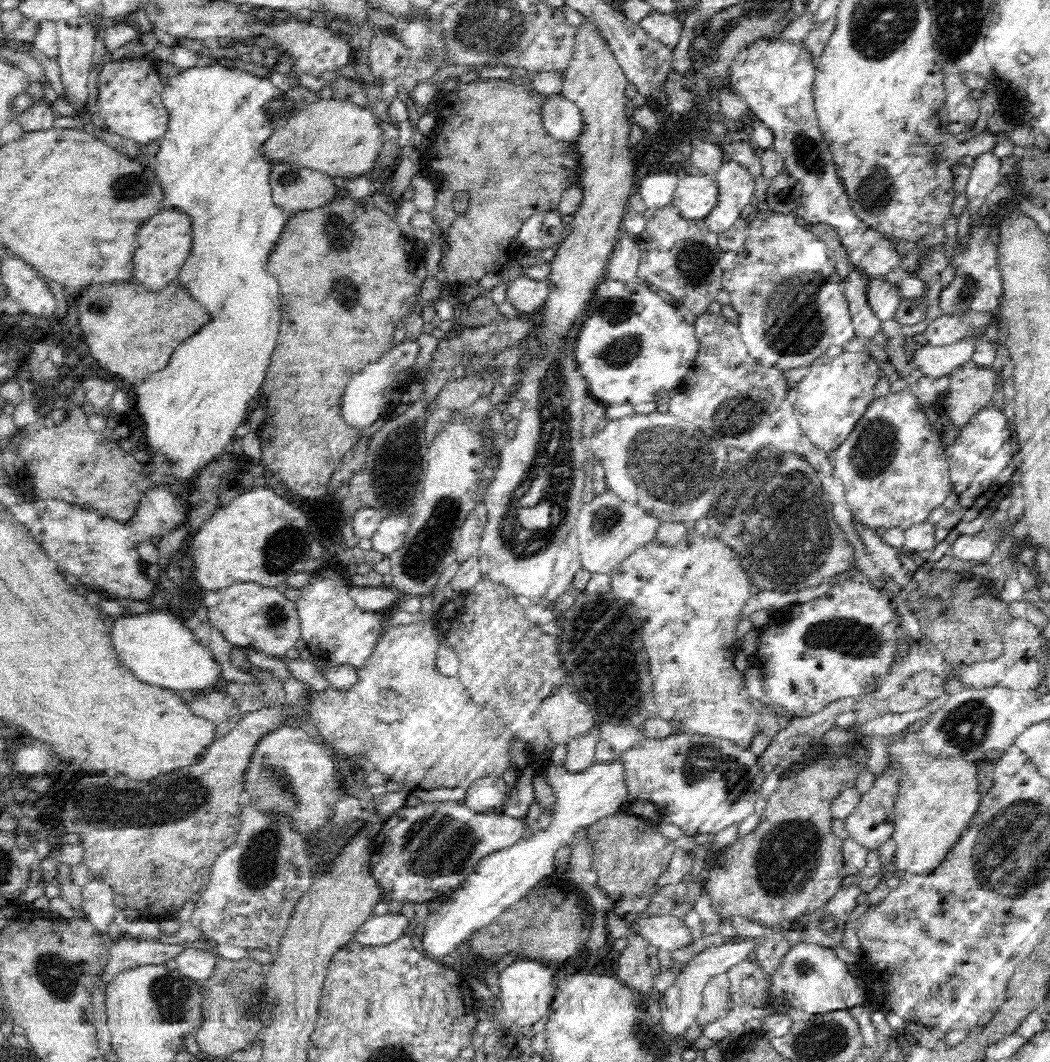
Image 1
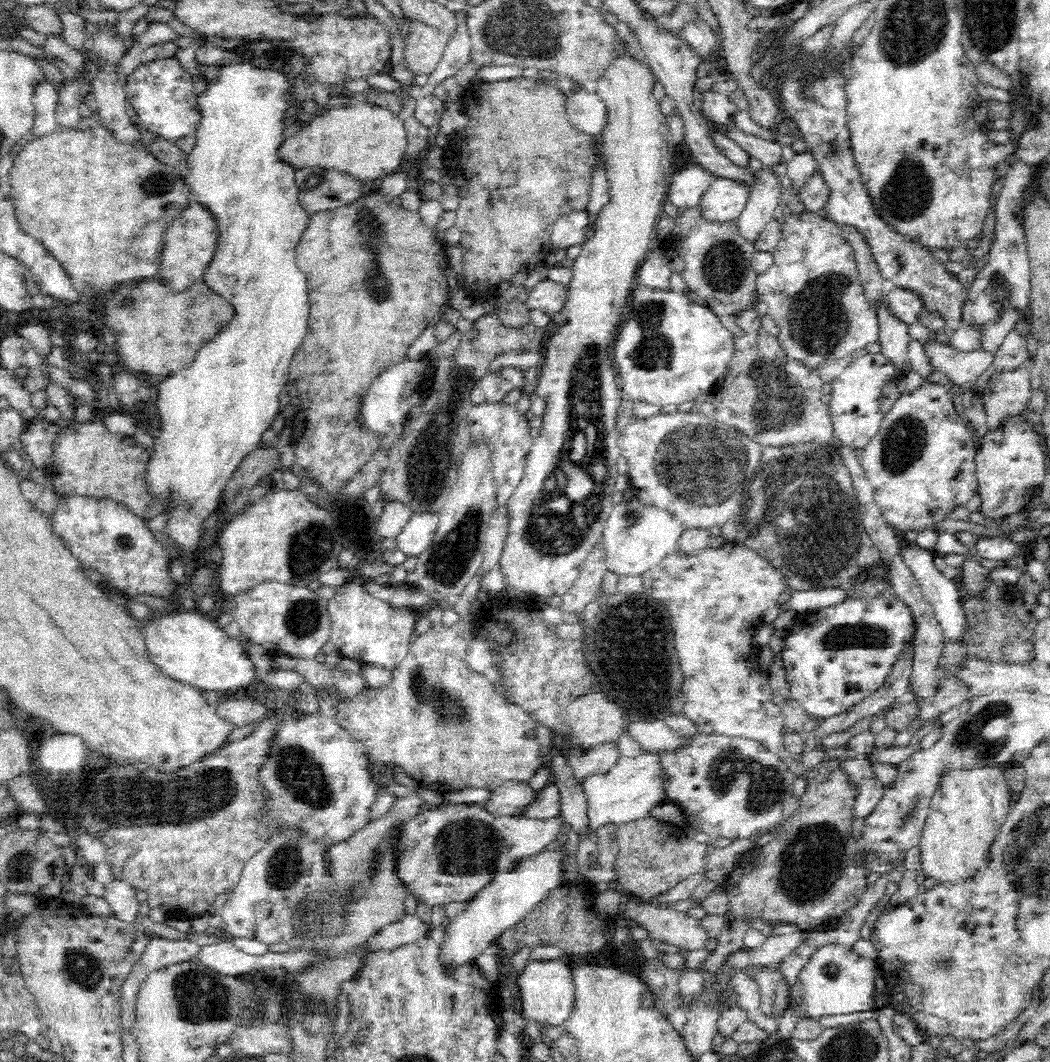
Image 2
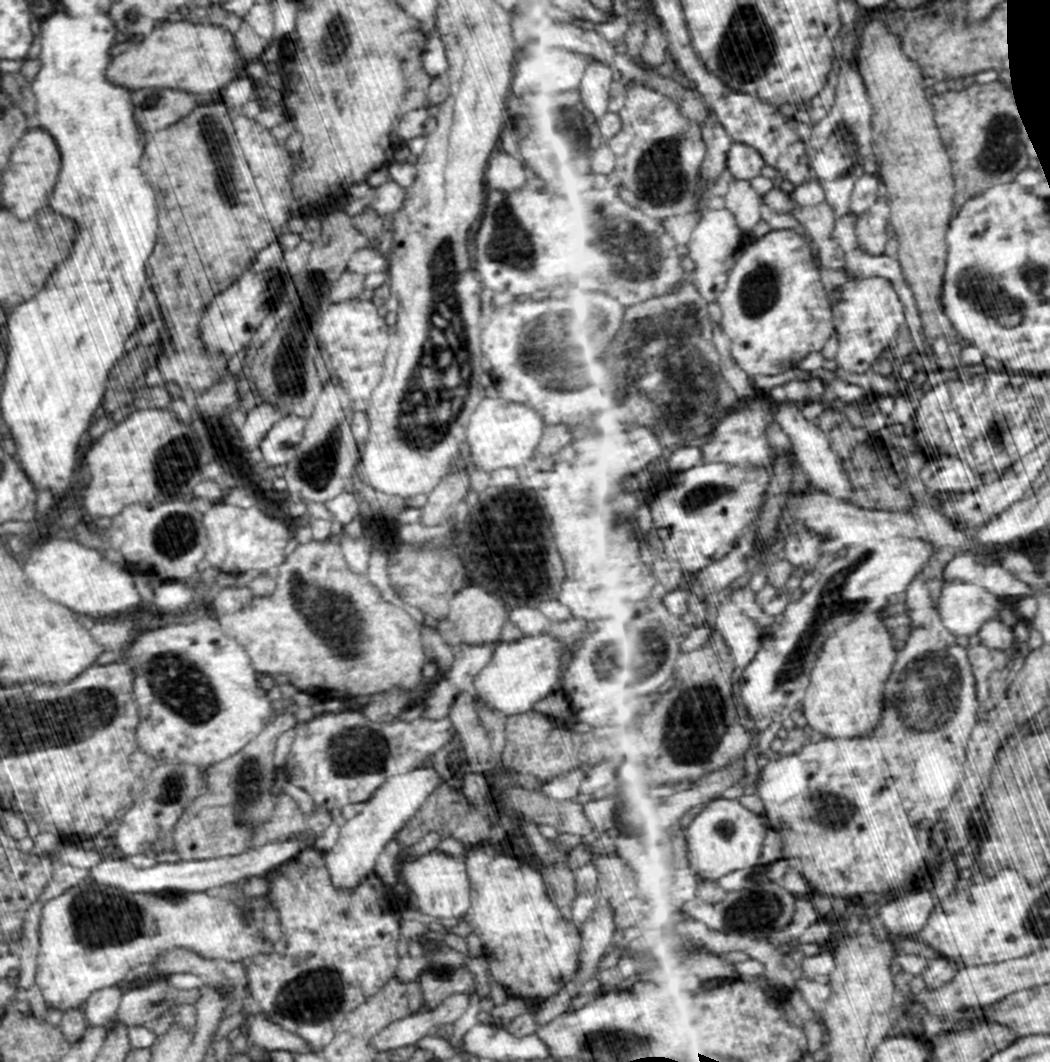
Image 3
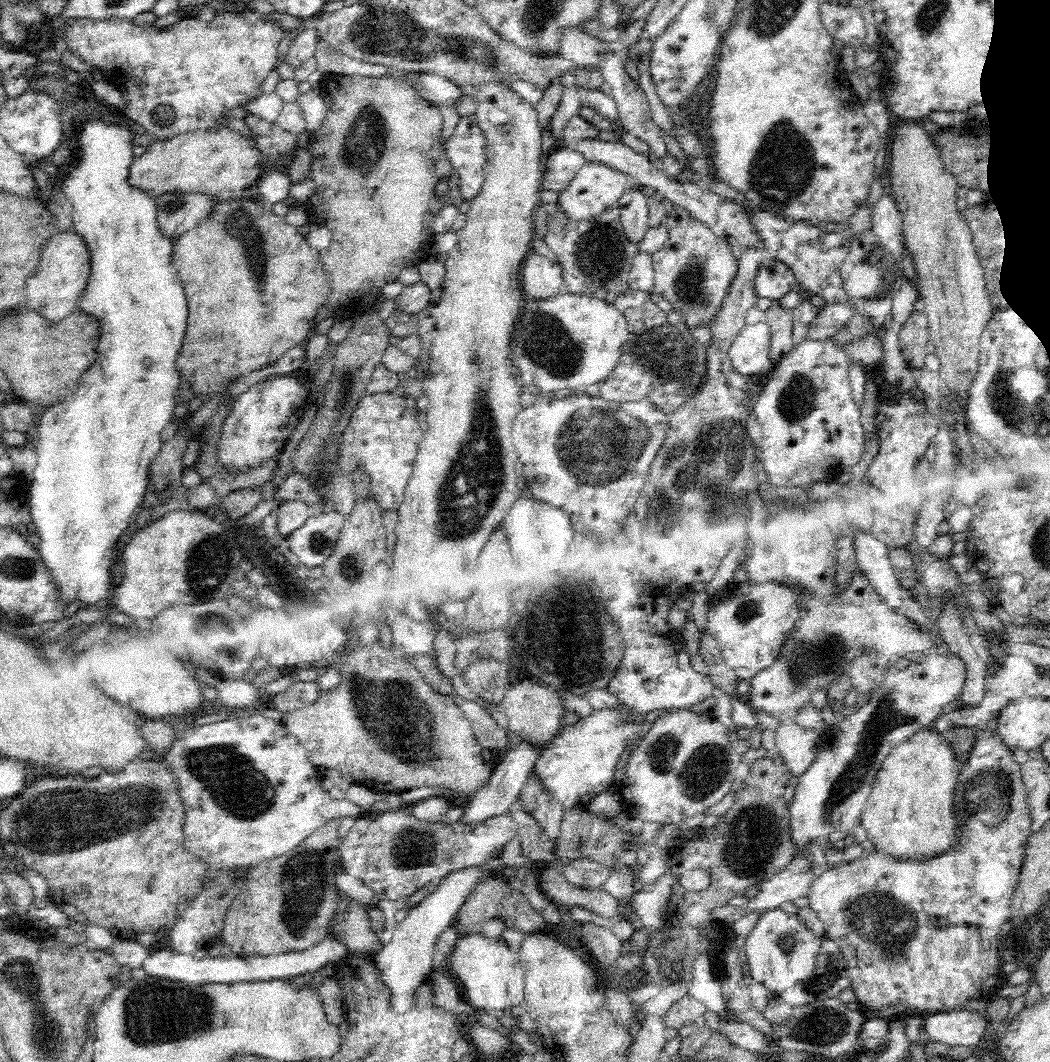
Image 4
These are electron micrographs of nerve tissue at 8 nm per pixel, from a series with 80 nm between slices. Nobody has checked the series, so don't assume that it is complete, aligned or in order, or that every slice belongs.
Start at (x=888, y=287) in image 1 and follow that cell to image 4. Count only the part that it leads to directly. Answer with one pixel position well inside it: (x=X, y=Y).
(x=775, y=280)

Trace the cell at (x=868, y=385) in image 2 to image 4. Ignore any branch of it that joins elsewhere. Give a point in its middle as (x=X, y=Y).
(x=750, y=354)

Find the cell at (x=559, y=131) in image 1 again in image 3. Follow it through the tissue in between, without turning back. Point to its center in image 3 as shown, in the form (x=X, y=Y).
(x=419, y=1)

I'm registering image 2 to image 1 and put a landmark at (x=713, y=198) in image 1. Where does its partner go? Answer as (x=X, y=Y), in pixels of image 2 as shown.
(x=744, y=199)

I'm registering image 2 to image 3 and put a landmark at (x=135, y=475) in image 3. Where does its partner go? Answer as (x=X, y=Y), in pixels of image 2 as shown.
(x=265, y=557)

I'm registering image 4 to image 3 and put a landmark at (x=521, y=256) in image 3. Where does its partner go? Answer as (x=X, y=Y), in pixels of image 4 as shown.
(x=555, y=353)

